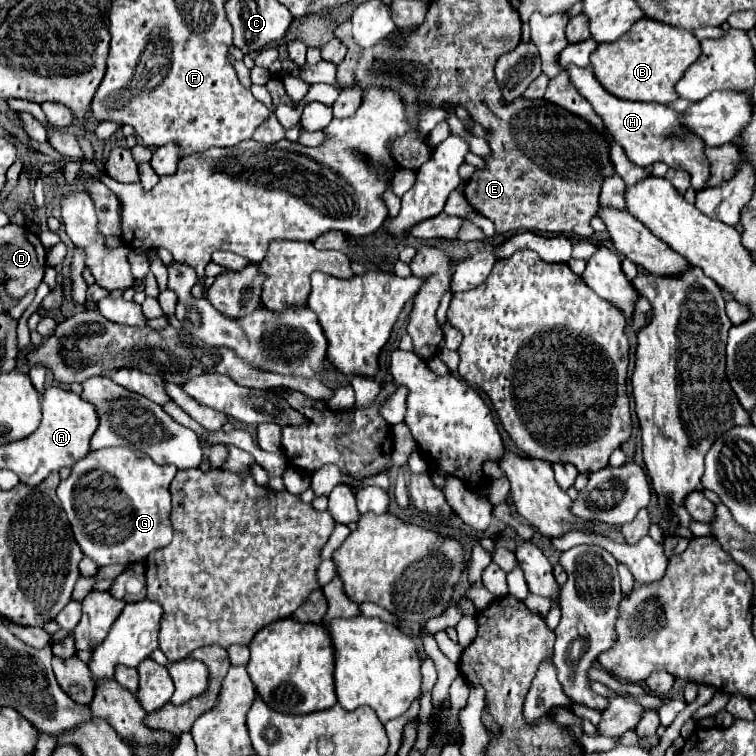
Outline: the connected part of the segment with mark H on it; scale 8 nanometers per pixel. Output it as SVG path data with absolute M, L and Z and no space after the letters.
M570 64L566 72L570 76L570 82L576 86L576 90L592 104L592 110L602 118L608 134L624 148L624 154L632 164L652 166L652 162L664 162L670 168L680 168L690 172L694 190L704 188L704 182L708 180L708 158L704 156L706 144L700 140L700 136L696 136L690 128L686 128L680 122L680 112L668 108L666 104L628 102L612 96L596 80L590 66L578 68Z

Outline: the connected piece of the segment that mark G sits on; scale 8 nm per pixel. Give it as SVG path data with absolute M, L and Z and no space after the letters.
M116 446L88 452L68 480L58 486L58 498L82 552L98 566L138 562L172 540L170 482L176 468L160 466L144 452Z

